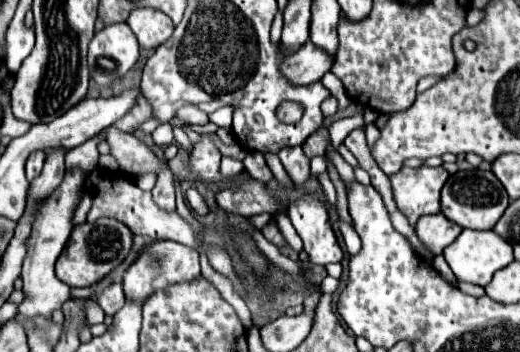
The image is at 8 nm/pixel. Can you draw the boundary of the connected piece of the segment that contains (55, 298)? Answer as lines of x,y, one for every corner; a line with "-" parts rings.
73,170
71,174
67,174
63,178
63,182
55,190
55,194
45,200
45,206
41,208
41,212
33,224
33,234
27,240
29,250
27,250
27,258
23,262
23,274
21,274
23,292
27,294
27,298
19,304
19,312
29,318
37,316
37,314
51,318
51,312
61,308
61,304
69,300
69,286
55,276
55,262
73,230
71,218
81,200
81,194
83,194
83,174
79,170

